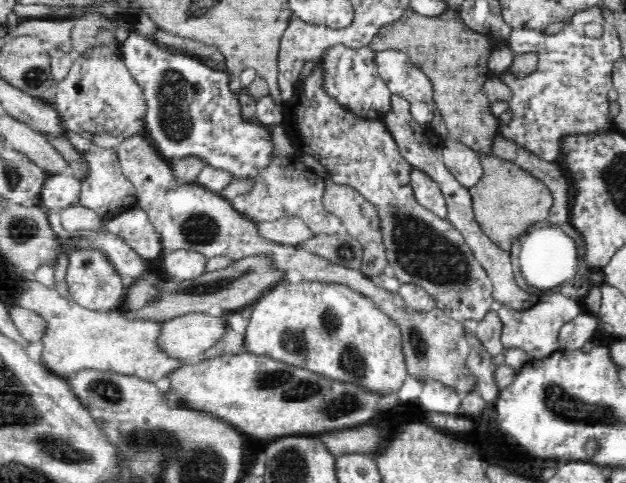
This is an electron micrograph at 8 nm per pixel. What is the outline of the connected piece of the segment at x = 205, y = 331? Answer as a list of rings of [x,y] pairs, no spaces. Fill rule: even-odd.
[[[224,310],[221,316],[205,312],[184,313],[164,322],[163,349],[182,361],[206,353],[231,330],[228,318],[233,312]]]

